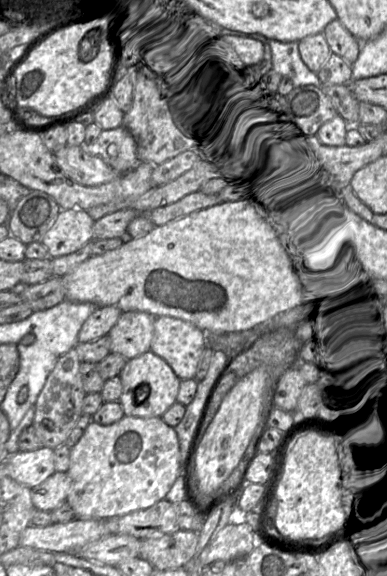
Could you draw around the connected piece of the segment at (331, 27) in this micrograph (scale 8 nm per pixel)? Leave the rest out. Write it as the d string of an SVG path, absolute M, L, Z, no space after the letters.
M338 19L330 22L322 34L333 54L341 57L350 66L355 62L361 48L361 42L346 30Z

